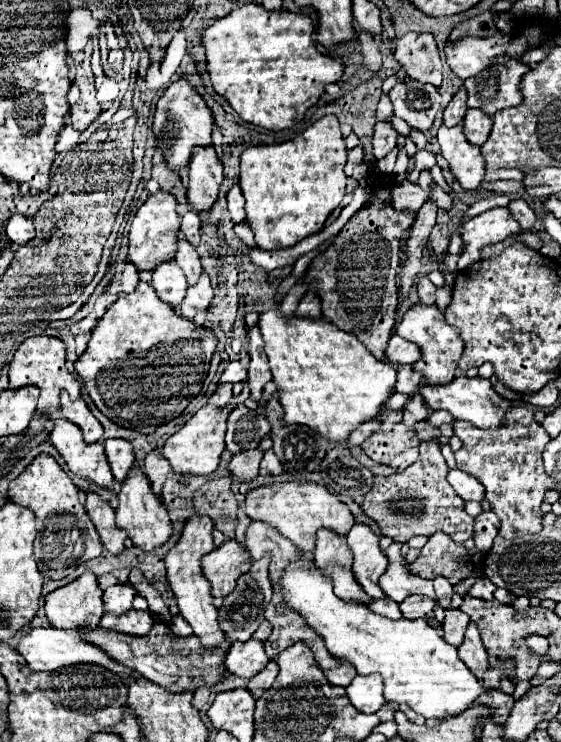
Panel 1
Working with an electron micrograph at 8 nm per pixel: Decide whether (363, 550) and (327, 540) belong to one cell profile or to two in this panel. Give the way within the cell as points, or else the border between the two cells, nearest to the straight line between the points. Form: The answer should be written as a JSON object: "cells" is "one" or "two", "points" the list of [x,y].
{"cells":"two","points":[[347,534],[347,542],[353,553],[352,571],[354,572],[354,577],[371,598]]}

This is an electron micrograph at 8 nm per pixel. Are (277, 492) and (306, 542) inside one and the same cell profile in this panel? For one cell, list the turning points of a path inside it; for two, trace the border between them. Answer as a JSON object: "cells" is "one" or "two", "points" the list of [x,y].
{"cells":"one","points":[[293,519]]}

